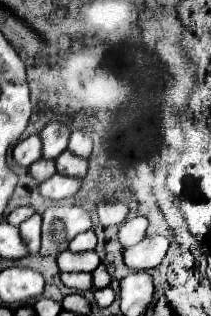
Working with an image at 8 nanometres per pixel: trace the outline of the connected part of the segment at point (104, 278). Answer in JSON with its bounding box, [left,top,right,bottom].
[93,264,111,288]

